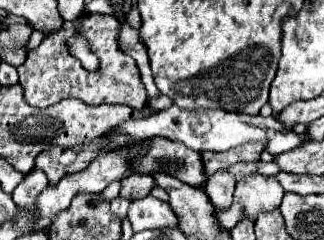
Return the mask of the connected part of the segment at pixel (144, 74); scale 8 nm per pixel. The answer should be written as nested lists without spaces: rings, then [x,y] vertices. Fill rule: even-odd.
[[[125,21],[121,23],[121,35],[119,35],[119,45],[125,53],[129,53],[135,61],[137,61],[137,67],[141,71],[141,81],[147,89],[147,99],[155,99],[161,95],[161,91],[157,89],[155,81],[153,81],[153,75],[151,75],[151,67],[149,67],[149,57],[147,57],[147,49],[145,45],[141,45],[141,37],[139,37],[139,31],[129,27]]]

